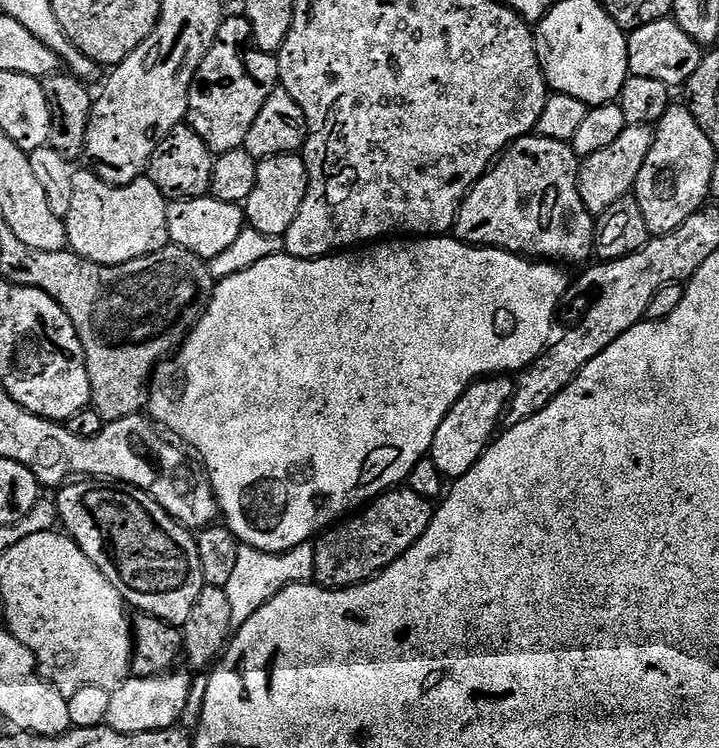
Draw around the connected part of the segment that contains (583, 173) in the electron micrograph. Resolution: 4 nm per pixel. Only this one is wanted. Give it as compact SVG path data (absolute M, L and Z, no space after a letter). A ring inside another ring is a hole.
M629 124L622 130L622 134L618 134L617 141L610 146L606 146L606 150L583 157L580 166L580 193L582 194L582 200L592 211L593 217L603 217L619 200L625 199L635 189L636 179L642 170L642 162L646 162L646 154L650 154L650 146L655 140L655 131L649 125Z

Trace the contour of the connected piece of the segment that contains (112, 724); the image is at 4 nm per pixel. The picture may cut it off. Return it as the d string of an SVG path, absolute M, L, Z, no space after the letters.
M181 670L165 672L162 676L137 676L111 689L110 710L106 710L107 727L119 732L153 732L181 723L180 715L188 708L192 696L192 680Z

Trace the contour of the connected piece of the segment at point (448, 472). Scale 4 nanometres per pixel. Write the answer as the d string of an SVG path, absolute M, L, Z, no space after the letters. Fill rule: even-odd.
M497 374L477 380L464 391L458 402L454 402L450 414L442 422L442 426L438 426L438 434L434 434L430 453L444 478L455 482L479 462L501 427L500 419L509 411L513 391L513 381L507 375Z

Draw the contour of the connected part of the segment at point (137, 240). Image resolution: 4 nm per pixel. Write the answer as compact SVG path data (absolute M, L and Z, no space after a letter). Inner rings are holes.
M91 170L73 171L74 190L68 225L68 248L90 262L118 266L168 247L169 197L154 182L141 178L129 184L108 184Z

